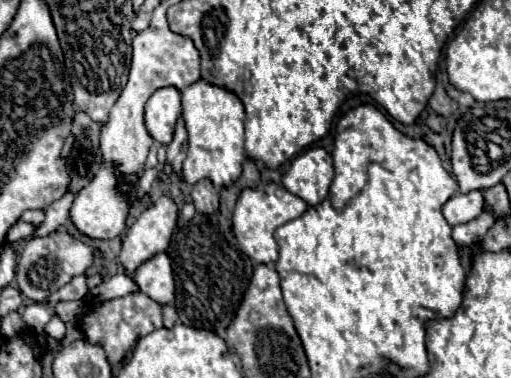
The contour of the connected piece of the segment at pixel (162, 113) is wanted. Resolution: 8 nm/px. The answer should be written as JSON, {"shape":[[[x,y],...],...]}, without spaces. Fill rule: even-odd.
{"shape":[[[159,88],[145,104],[145,126],[153,140],[169,144],[173,138],[173,128],[181,112],[181,94],[177,88]]]}

